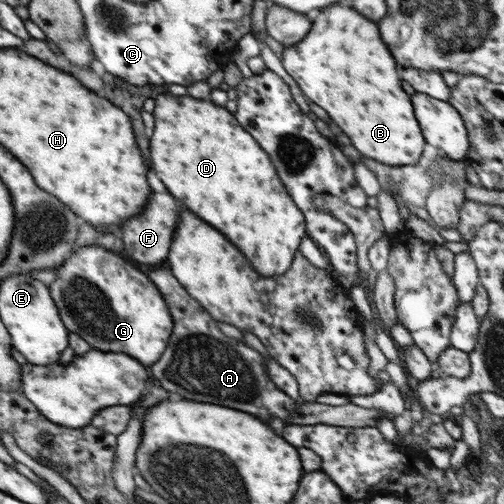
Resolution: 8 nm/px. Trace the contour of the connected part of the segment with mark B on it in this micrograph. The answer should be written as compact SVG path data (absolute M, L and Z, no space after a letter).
M324 8L314 20L310 34L298 42L298 46L283 50L280 59L300 90L330 114L362 156L389 167L413 165L419 161L427 142L424 142L422 130L414 118L410 96L400 86L396 60L392 58L388 46L380 40L380 32L374 22L366 20L354 8Z

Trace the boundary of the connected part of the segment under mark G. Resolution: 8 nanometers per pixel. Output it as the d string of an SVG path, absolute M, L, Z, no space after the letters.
M84 246L73 256L66 266L56 270L56 284L53 282L49 286L54 290L54 298L58 298L58 306L62 306L66 326L82 334L92 348L102 352L134 354L134 358L146 362L146 366L158 362L168 344L174 322L152 280L100 246Z

